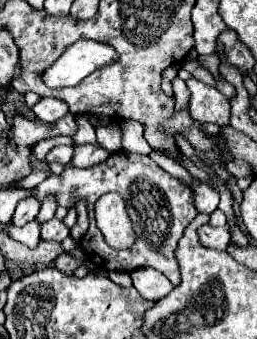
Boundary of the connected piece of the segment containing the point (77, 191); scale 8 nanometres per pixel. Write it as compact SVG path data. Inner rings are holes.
M121 149L121 151L113 153L107 161L87 167L87 169L65 165L65 171L61 175L49 175L39 187L35 187L31 191L31 195L35 195L39 201L43 201L43 197L48 194L55 195L58 205L66 208L73 207L81 199L87 201L89 231L79 241L79 247L83 249L85 259L93 261L97 265L97 269L131 273L141 267L153 267L159 273L163 273L173 283L173 287L179 285L181 279L179 279L179 263L175 257L175 249L177 249L179 239L183 237L185 227L191 223L191 217L195 217L195 213L197 213L197 209L193 205L193 189L189 185L181 183L177 177L163 171L147 155L137 155L137 153L129 153L129 151ZM109 191L121 193L123 201L127 201L127 203L149 203L149 215L139 213L135 207L129 207L133 229L135 229L135 233L141 233L141 239L137 239L135 245L131 245L131 249L127 249L127 251L111 249L105 243L103 233L99 233L99 229L95 225L93 207L95 207L97 199Z

